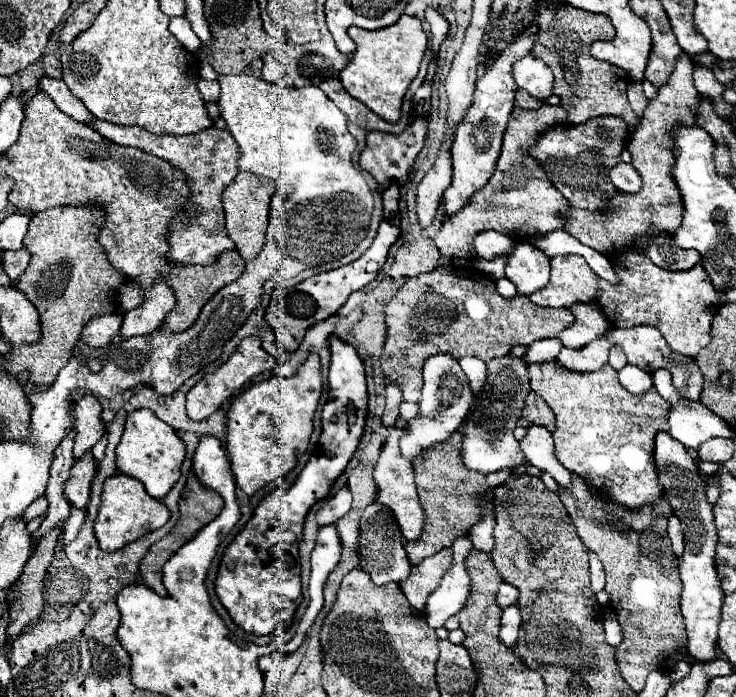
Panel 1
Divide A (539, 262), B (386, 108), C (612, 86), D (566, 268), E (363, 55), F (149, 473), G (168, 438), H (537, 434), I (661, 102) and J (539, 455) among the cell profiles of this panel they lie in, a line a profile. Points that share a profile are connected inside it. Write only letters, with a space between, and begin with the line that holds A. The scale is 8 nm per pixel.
A
B E
C
D
F G
H J
I

